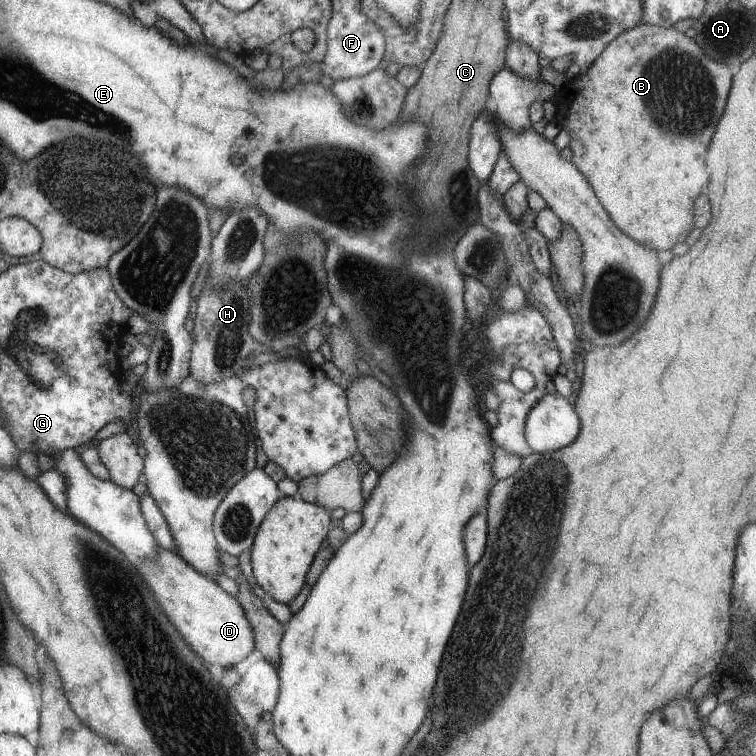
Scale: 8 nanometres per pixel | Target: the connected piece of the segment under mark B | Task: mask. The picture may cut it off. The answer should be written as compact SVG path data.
M643 23L617 36L582 76L567 80L565 83L562 94L564 94L566 104L560 104L560 112L564 112L564 120L560 120L560 124L563 124L562 129L566 130L571 136L569 145L573 151L572 164L582 172L588 184L592 186L596 196L600 198L602 206L606 208L606 212L614 220L614 224L624 234L636 240L637 243L644 244L646 248L652 248L656 252L670 250L678 242L684 242L688 232L692 230L692 210L694 210L692 206L694 206L694 200L700 196L700 192L704 190L704 186L708 182L708 172L704 168L708 144L710 144L714 128L716 128L716 124L718 124L718 120L724 112L724 104L726 104L726 98L728 98L730 84L732 84L732 72L728 70L728 66L724 66L724 64L720 66L718 62L708 58L693 38L689 38L674 27L664 28Z

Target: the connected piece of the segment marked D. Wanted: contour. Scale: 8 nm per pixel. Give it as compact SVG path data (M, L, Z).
M160 547L160 552L154 560L142 560L140 566L136 566L140 576L147 580L148 588L154 595L160 608L164 609L164 614L168 620L180 630L184 636L186 644L195 650L209 666L220 664L224 668L236 666L238 662L244 660L248 654L255 651L254 648L254 628L244 612L244 608L237 598L230 596L215 580L200 574L193 566L190 566L177 552L170 552Z

